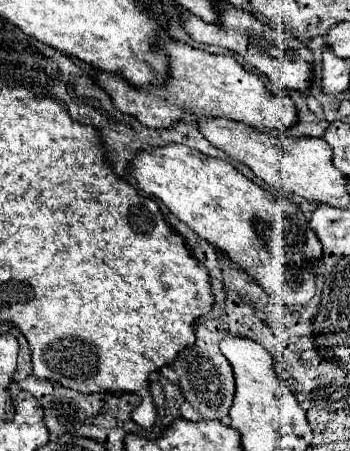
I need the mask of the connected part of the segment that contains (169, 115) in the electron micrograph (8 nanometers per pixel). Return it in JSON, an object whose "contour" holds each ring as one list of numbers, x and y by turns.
{"contour":[[164,41,164,51,168,53,170,77,166,85,160,87,130,87,120,75,98,71,96,81,112,95,116,109,134,115,144,127,168,129,178,121,200,121,210,117,224,117,230,121,244,123,256,131,288,131,298,123,298,111,288,95,270,93,258,75,246,71,230,55,212,55,200,49,192,49,186,43]]}

